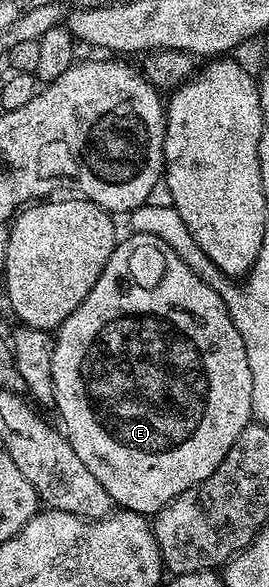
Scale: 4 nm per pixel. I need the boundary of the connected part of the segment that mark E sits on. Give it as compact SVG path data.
M132 233L129 236L129 239L121 238L117 242L114 253L110 253L110 261L106 261L106 269L102 269L102 277L98 277L94 289L90 289L90 293L82 301L82 305L78 305L78 309L74 309L74 313L70 313L70 317L66 317L66 321L55 332L54 393L56 394L56 405L54 411L55 414L60 414L60 419L64 422L64 427L62 426L64 438L68 440L68 444L72 446L74 453L78 453L82 465L86 465L86 469L90 469L90 473L94 473L94 477L102 485L102 489L106 489L106 493L110 493L113 504L125 511L133 511L145 517L152 517L155 516L156 512L162 510L167 503L174 501L174 497L178 497L178 493L186 493L186 489L198 485L198 481L206 481L206 477L210 477L210 473L214 473L214 469L218 469L218 465L222 465L222 457L226 457L226 453L230 453L230 445L234 445L234 441L238 441L238 433L242 433L242 429L246 429L253 418L252 374L246 357L246 345L217 291L210 285L206 285L206 281L202 281L202 277L198 277L198 273L194 273L190 269L190 265L186 265L186 261L182 261L182 257L178 257L178 253L174 253L174 249L170 249L170 245L166 245L166 241L162 241L153 235Z

